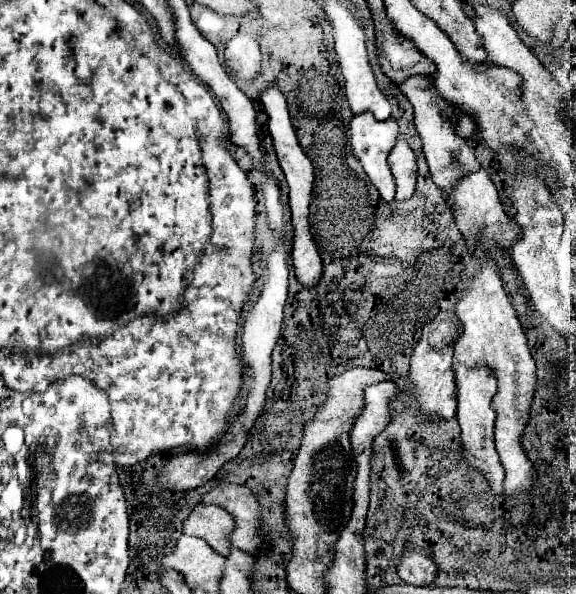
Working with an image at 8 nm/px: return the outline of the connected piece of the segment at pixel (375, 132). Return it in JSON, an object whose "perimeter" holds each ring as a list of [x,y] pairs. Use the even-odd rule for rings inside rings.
{"perimeter":[[[359,113],[359,115],[355,115],[351,119],[351,145],[353,145],[353,153],[363,163],[365,173],[369,175],[371,183],[379,189],[379,193],[381,193],[381,197],[385,201],[393,201],[395,199],[395,179],[393,179],[391,169],[387,165],[387,155],[395,147],[397,135],[399,135],[399,127],[397,127],[397,121],[393,117],[389,117],[387,121],[377,121],[371,113]]]}

